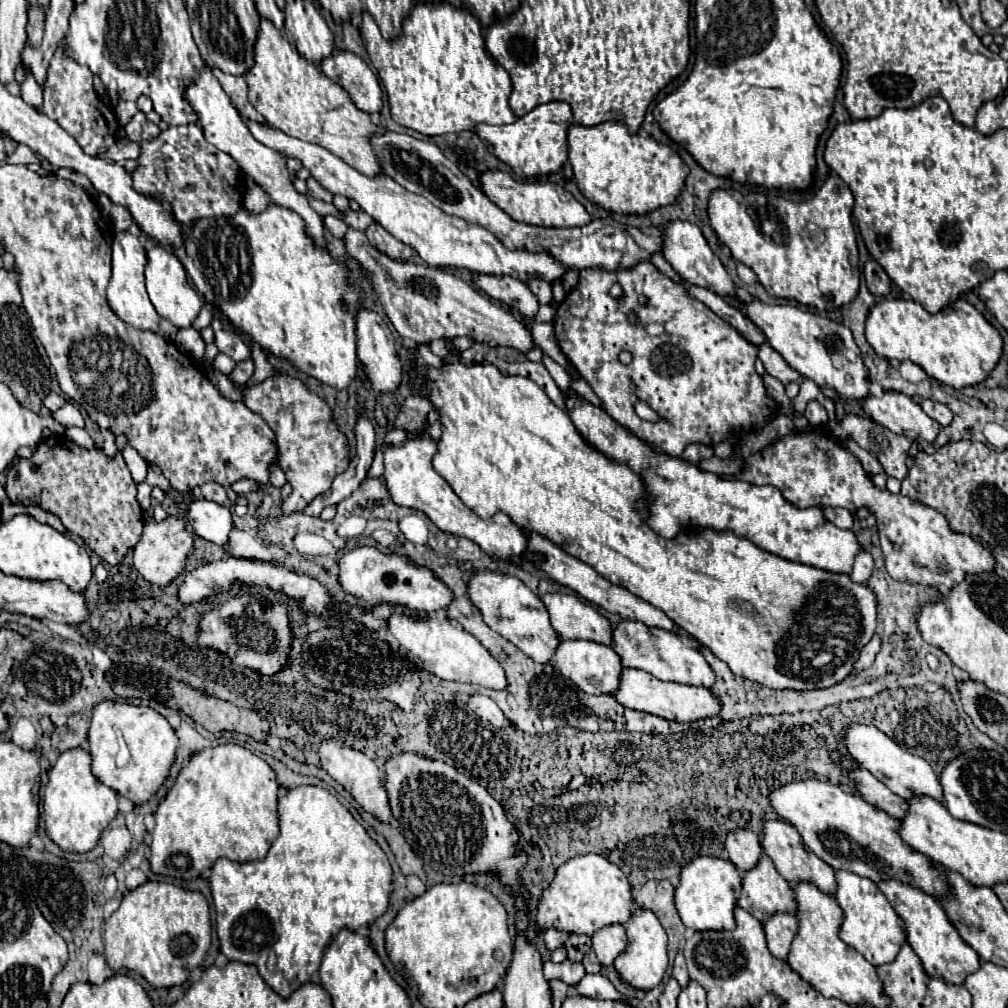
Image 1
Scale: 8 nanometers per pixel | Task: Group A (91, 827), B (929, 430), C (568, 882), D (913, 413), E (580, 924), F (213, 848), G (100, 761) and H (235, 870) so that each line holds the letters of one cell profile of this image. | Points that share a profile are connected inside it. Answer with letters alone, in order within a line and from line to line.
A
B D
C E
F
G
H

